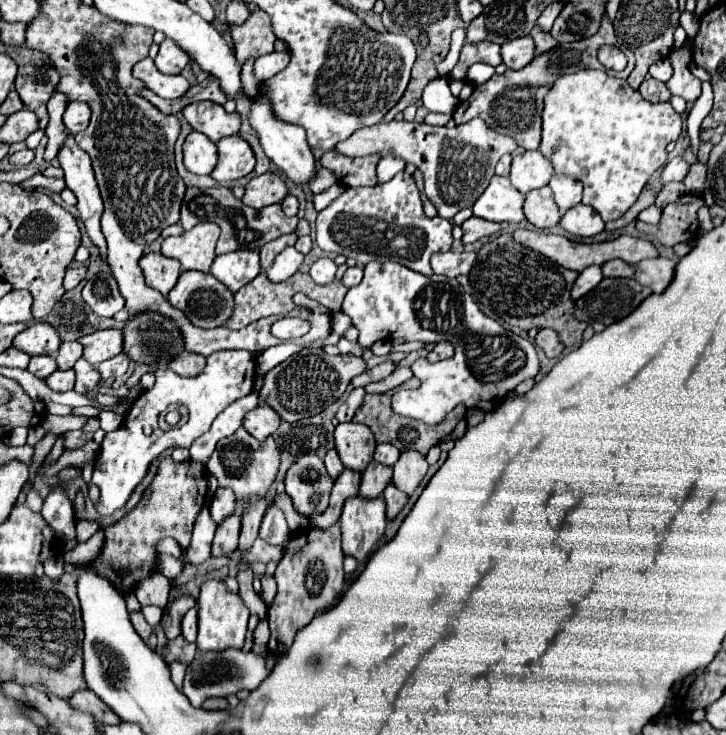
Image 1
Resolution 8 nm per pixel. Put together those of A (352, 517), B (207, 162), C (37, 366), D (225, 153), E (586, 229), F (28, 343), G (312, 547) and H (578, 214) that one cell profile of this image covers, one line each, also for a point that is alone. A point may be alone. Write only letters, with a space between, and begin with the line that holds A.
A
B
C
D
E H
F
G

